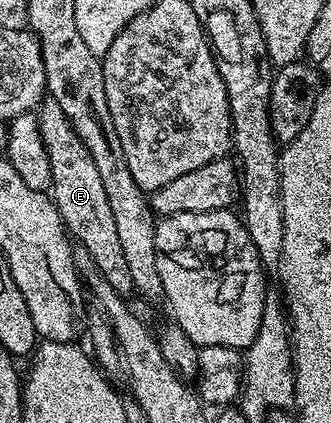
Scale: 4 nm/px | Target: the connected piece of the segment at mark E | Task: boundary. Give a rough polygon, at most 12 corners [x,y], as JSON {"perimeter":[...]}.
{"perimeter":[[54,100],[36,115],[62,225],[133,297],[96,162]]}

